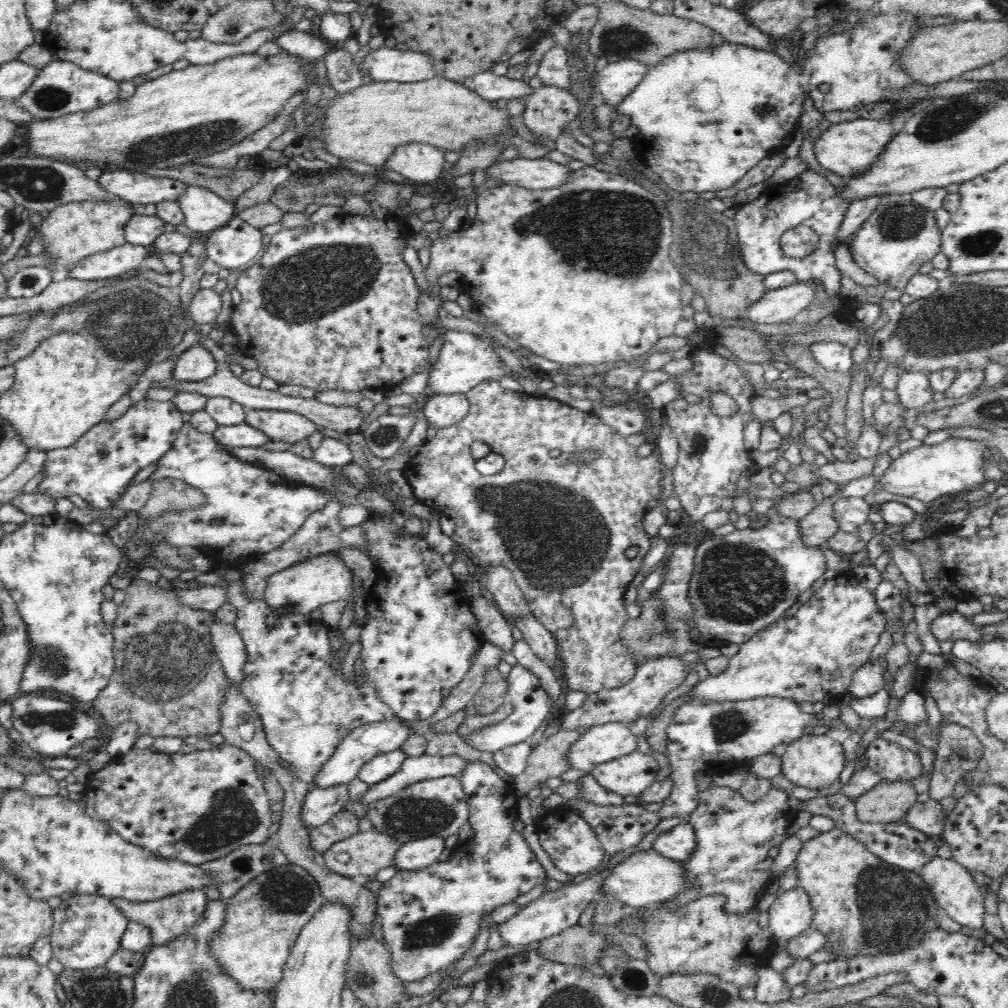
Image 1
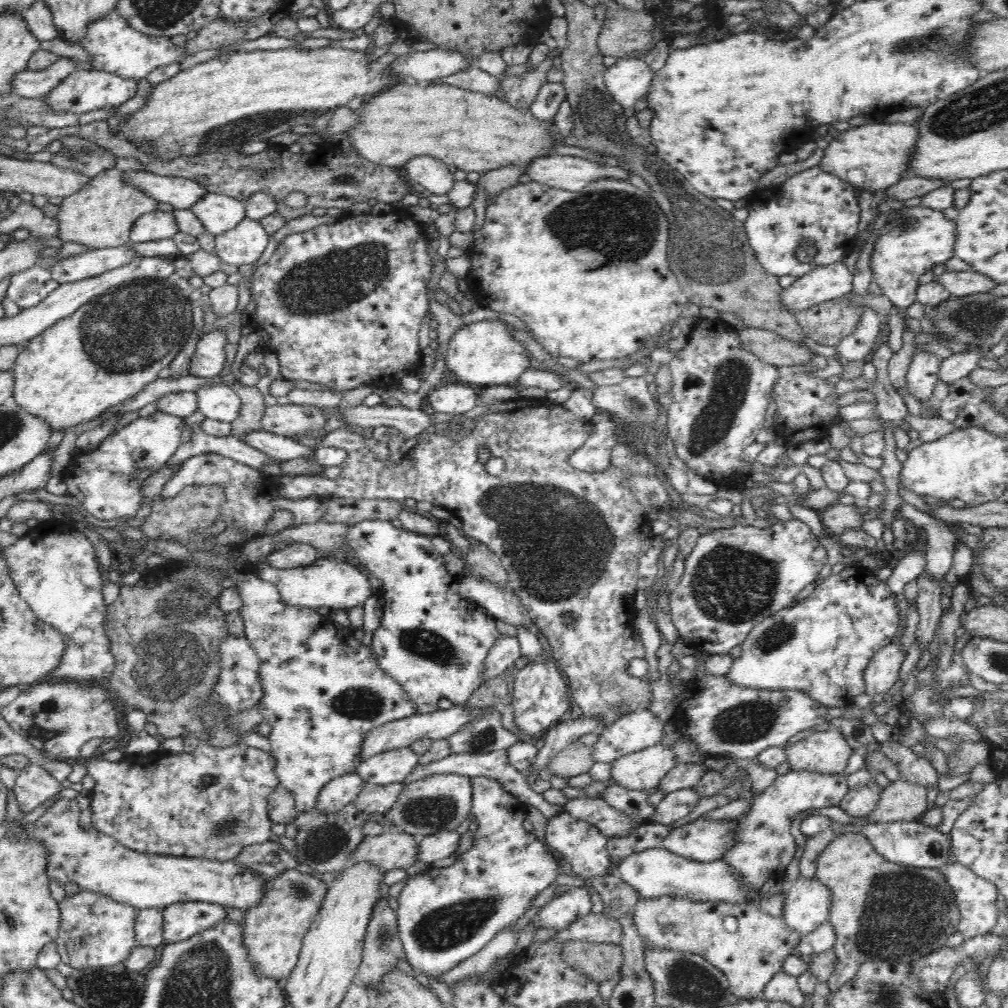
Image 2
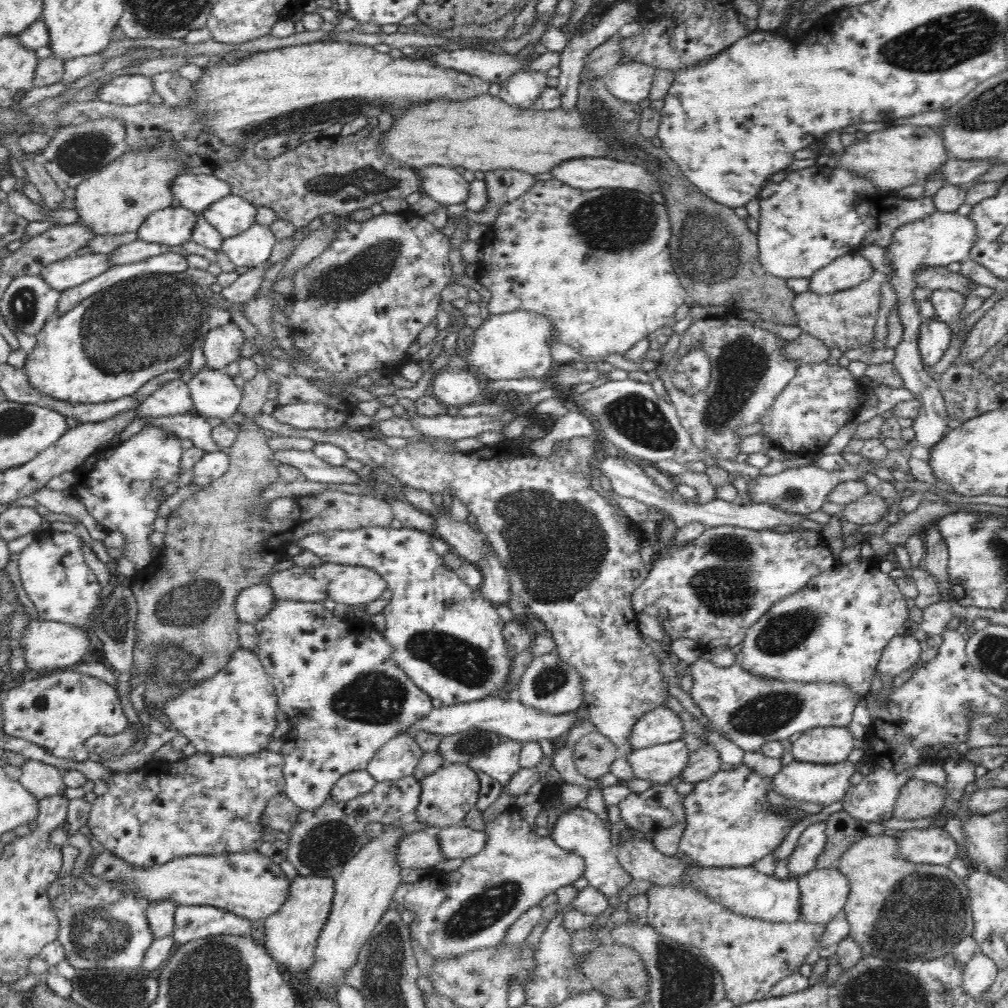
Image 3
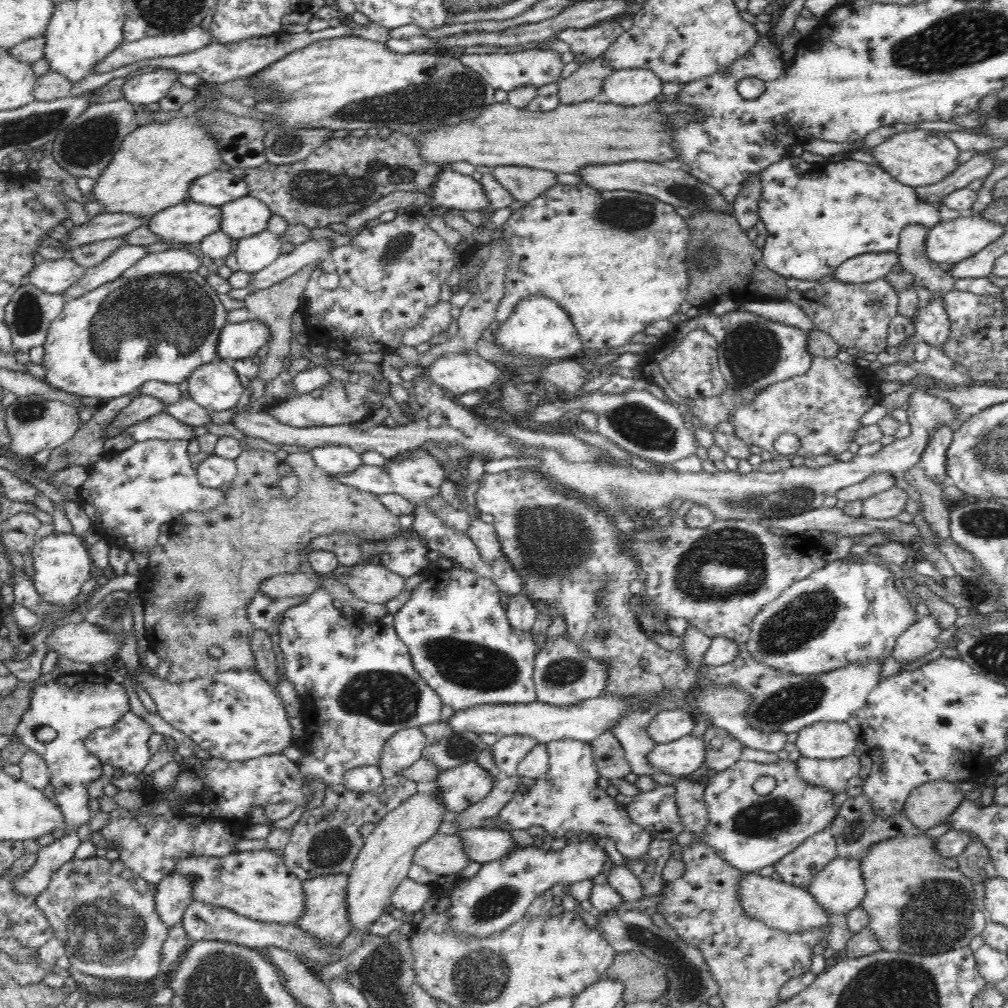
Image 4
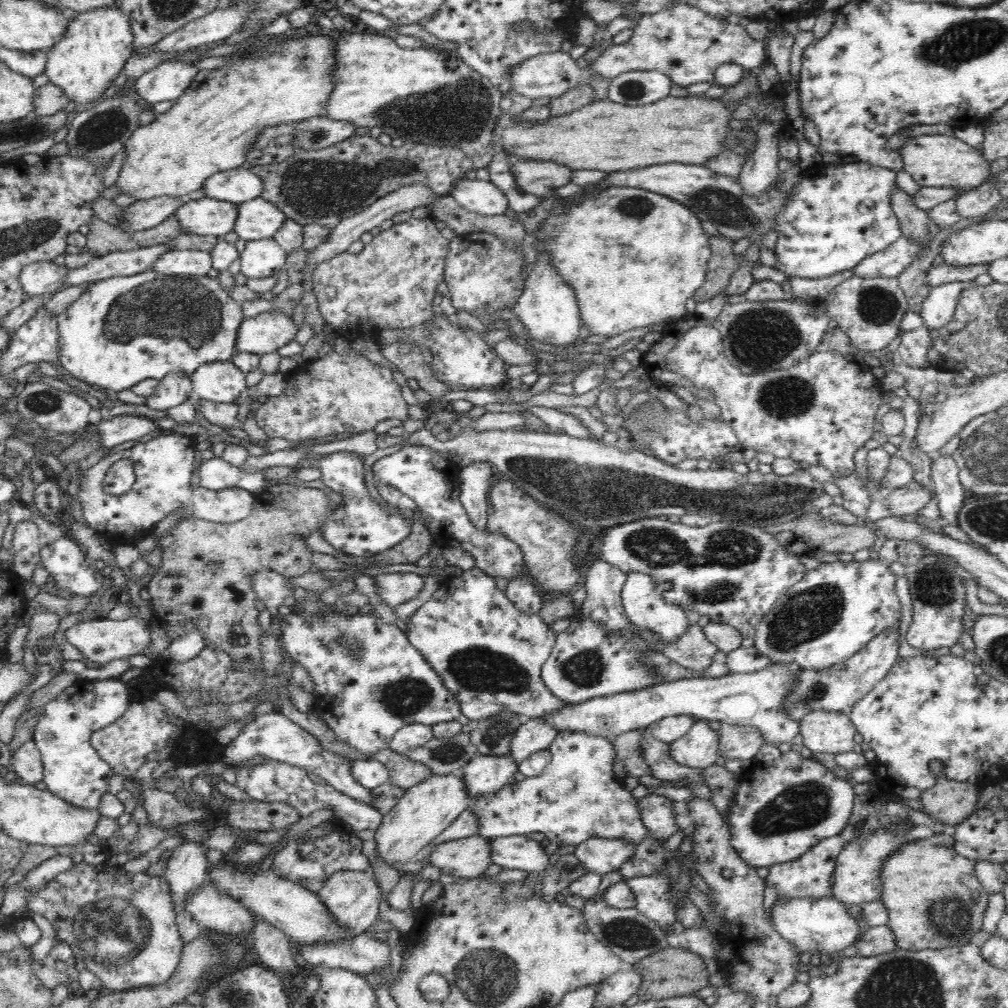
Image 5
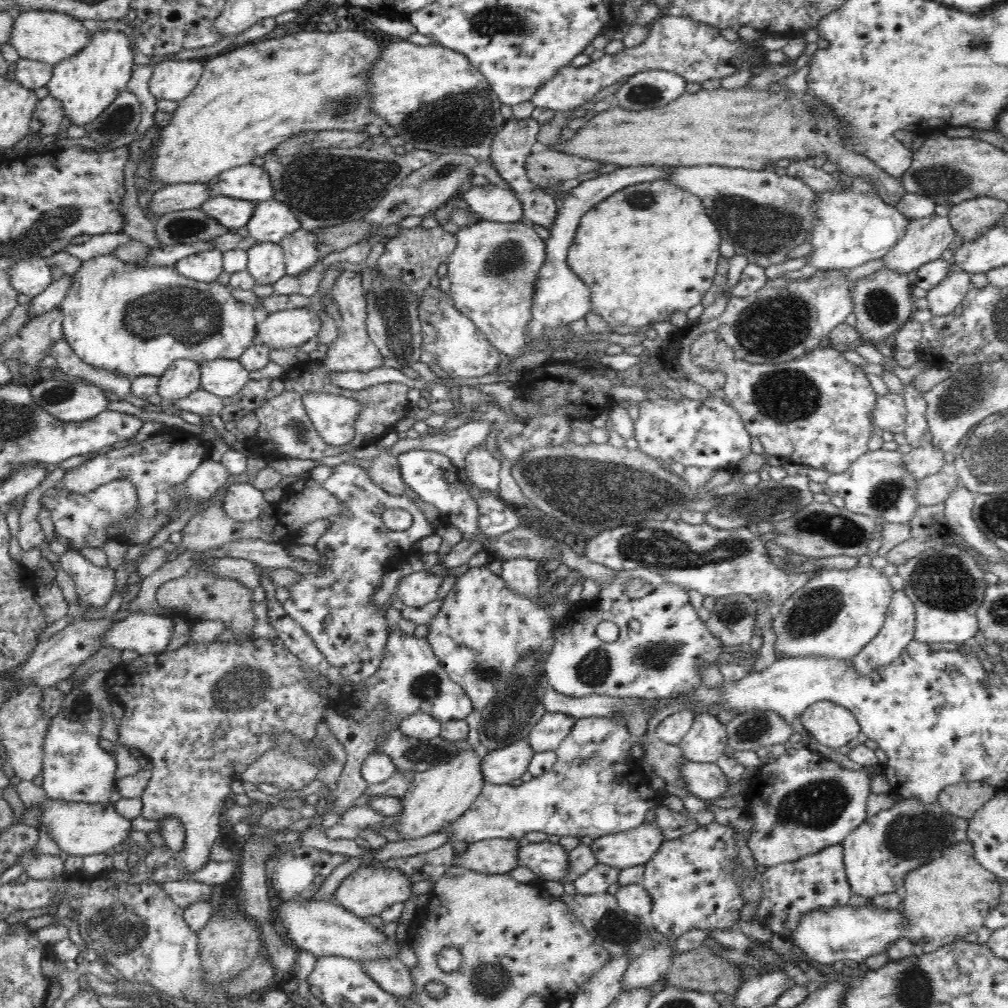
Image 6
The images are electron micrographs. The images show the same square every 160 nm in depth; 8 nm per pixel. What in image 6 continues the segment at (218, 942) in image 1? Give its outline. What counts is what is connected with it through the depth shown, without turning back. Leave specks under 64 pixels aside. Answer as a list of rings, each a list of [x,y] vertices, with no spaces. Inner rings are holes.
[[[376,864],[372,867],[358,867],[351,872],[333,892],[333,900],[342,908],[366,920],[368,916],[380,916],[380,913],[395,902],[406,902],[410,898],[410,879],[399,871],[396,864]]]

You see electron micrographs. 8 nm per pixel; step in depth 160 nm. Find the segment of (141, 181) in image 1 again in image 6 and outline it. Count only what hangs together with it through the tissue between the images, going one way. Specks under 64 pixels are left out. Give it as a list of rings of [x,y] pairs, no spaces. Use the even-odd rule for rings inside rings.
[[[252,163],[236,166],[218,176],[220,195],[230,198],[260,202],[273,195],[270,175],[262,166]]]

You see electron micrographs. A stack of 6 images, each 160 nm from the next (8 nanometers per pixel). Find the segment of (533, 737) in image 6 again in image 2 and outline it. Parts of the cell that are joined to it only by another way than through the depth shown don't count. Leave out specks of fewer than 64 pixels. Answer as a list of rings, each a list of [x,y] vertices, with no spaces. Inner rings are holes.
[[[507,749],[489,753],[485,752],[483,755],[471,755],[470,753],[451,754],[442,760],[437,760],[436,762],[427,765],[420,765],[420,763],[418,763],[412,769],[409,776],[403,780],[403,783],[410,784],[411,782],[416,782],[416,780],[426,778],[426,776],[430,776],[430,774],[458,774],[460,776],[470,777],[486,776],[500,782],[502,787],[504,787],[505,790],[515,798],[518,798],[520,803],[526,803],[527,805],[530,804],[530,806],[538,808],[538,810],[540,810],[547,819],[552,818],[552,816],[556,816],[556,814],[562,811],[562,807],[560,805],[550,804],[550,802],[547,802],[542,795],[532,790],[532,787],[530,787],[526,781],[526,776],[508,762]]]

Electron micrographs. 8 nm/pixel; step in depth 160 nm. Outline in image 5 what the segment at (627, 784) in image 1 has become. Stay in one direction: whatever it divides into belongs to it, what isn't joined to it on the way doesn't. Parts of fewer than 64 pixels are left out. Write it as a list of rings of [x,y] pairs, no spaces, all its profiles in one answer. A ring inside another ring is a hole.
[[[696,720],[684,736],[669,744],[669,753],[682,766],[706,768],[719,757],[719,731],[708,725],[708,720]]]

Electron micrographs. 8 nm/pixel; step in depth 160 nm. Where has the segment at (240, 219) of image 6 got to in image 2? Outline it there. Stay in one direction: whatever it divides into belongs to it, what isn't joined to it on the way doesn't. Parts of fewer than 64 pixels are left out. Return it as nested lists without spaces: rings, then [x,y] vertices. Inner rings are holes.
[[[156,210],[143,214],[134,222],[129,242],[150,242],[173,238],[178,231],[179,228],[173,212]]]

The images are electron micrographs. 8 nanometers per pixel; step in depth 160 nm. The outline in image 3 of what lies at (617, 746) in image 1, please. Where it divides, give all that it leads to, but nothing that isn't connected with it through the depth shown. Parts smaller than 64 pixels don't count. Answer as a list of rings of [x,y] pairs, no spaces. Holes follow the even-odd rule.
[[[659,706],[642,715],[628,735],[629,746],[634,749],[666,744],[682,738],[682,721],[678,713]]]

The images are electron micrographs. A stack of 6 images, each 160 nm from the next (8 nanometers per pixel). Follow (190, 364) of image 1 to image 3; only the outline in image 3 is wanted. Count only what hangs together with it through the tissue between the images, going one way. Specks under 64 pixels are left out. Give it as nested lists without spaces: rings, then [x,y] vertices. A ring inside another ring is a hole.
[[[235,323],[210,329],[203,342],[204,368],[220,370],[226,367],[233,370],[241,357],[240,347],[244,339],[244,333]]]

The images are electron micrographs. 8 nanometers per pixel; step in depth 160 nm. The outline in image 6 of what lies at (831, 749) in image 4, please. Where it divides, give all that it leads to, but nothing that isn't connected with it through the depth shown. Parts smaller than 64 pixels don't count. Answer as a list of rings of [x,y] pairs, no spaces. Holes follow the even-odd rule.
[[[832,701],[811,704],[800,717],[807,732],[830,748],[837,749],[848,744],[861,731],[852,712]]]

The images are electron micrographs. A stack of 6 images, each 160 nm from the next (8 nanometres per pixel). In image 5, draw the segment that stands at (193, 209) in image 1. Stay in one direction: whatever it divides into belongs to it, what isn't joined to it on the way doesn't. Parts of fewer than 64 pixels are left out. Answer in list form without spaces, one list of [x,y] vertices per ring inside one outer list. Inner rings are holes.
[[[260,196],[237,206],[233,231],[247,241],[273,238],[286,219],[282,211]]]

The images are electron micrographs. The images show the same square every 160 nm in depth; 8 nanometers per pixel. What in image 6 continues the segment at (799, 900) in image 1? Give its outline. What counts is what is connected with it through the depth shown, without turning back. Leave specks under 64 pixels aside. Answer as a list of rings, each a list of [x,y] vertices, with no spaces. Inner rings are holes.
[[[908,798],[900,803],[894,804],[888,810],[881,810],[876,816],[867,818],[854,832],[851,832],[843,842],[844,864],[848,882],[850,883],[852,894],[863,896],[869,900],[872,897],[903,890],[903,880],[906,873],[919,867],[921,864],[933,858],[944,855],[945,850],[956,844],[954,838],[954,825],[956,816],[946,812],[938,802],[924,804],[922,801],[910,800]]]

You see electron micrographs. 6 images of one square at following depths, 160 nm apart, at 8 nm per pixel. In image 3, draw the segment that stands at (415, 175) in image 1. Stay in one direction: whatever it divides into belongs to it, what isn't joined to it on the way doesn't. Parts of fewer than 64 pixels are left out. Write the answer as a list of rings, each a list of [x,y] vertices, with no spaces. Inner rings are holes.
[[[429,166],[419,170],[421,191],[441,206],[464,203],[469,195],[470,184],[451,167]]]

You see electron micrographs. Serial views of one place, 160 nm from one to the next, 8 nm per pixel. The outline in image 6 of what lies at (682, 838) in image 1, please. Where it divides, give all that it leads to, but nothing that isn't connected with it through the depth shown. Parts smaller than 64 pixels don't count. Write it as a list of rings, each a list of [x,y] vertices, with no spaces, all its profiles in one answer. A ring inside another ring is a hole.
[[[808,746],[785,749],[778,760],[763,765],[758,776],[749,781],[744,793],[750,804],[744,812],[752,819],[752,833],[747,839],[747,845],[757,864],[769,867],[791,863],[809,854],[816,854],[823,848],[843,843],[867,819],[866,802],[872,794],[869,785],[871,779],[866,771],[844,769]]]

